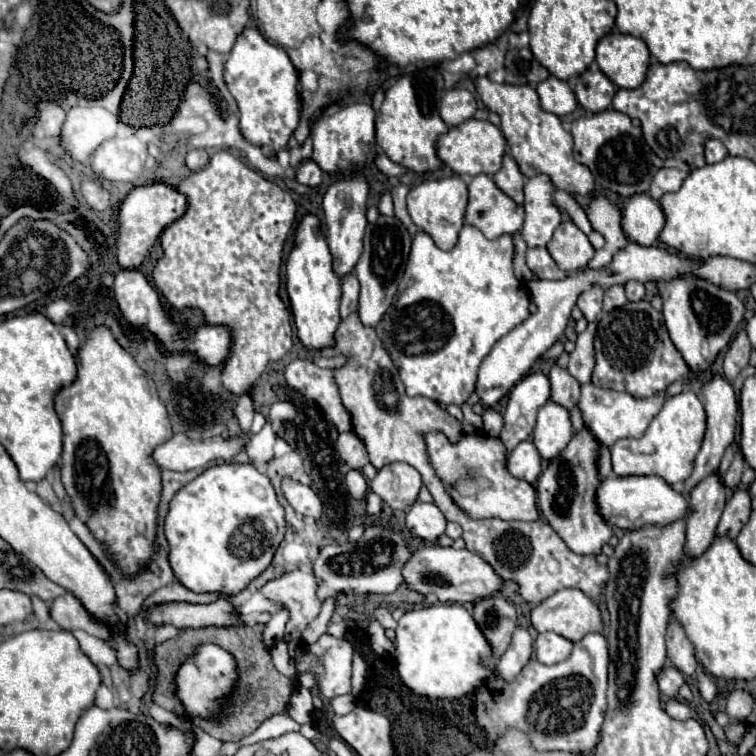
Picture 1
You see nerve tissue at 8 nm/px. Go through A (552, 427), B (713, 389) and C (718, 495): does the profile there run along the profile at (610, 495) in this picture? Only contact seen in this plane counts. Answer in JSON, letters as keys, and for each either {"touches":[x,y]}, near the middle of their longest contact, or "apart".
{"A":"apart","B":{"touches":[682,494]},"C":{"touches":[689,507]}}

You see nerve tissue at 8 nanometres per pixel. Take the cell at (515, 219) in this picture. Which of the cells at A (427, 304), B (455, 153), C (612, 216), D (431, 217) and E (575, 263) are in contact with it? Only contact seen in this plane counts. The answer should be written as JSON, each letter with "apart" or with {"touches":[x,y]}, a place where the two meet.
{"A":{"touches":[484,234]},"B":{"touches":[480,174]},"C":"apart","D":{"touches":[467,201]},"E":"apart"}

